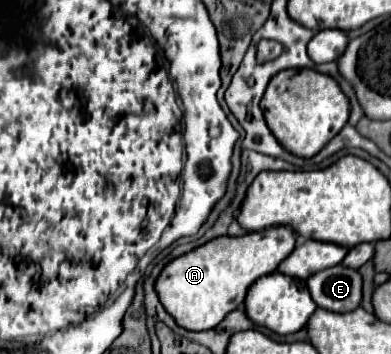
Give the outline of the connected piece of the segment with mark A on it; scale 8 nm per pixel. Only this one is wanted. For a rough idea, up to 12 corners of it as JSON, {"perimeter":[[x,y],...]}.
{"perimeter":[[289,227],[215,237],[169,261],[161,305],[207,331],[293,251]]}

